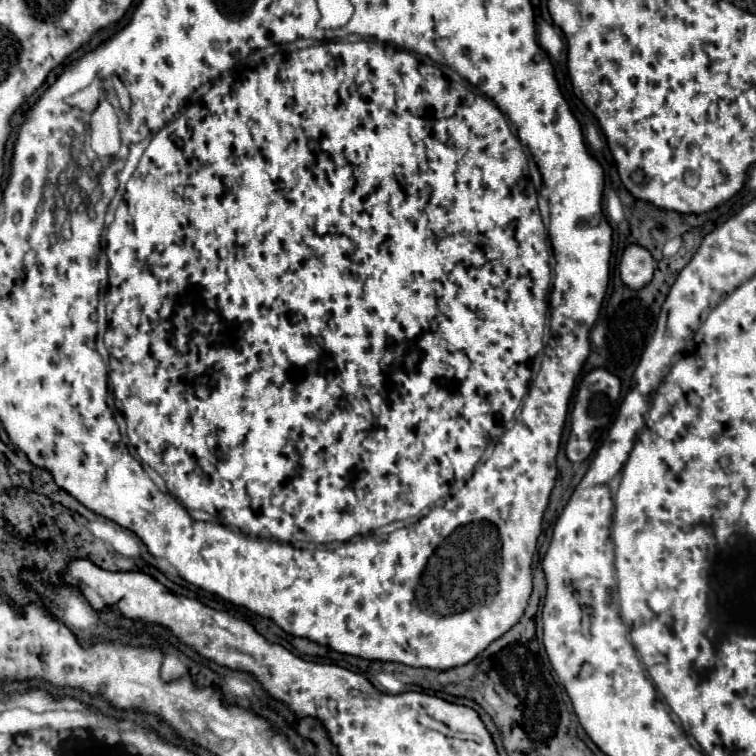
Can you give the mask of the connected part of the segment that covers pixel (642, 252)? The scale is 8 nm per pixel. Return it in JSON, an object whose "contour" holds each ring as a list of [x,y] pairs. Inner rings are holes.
{"contour":[[[628,245],[620,261],[620,277],[630,289],[644,287],[654,273],[656,261],[642,245]]]}

